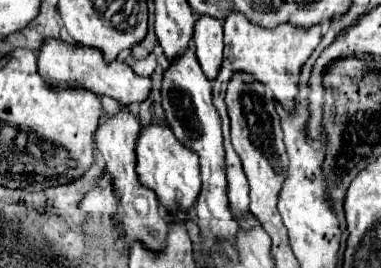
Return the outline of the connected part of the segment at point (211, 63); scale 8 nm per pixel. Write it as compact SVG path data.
M198 17L194 27L194 47L196 47L196 59L200 61L200 67L204 69L204 75L214 81L216 73L220 71L222 61L222 21L214 17Z

